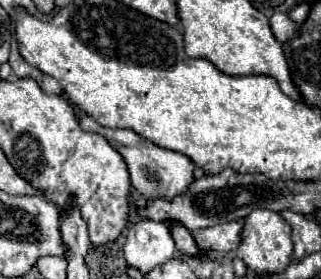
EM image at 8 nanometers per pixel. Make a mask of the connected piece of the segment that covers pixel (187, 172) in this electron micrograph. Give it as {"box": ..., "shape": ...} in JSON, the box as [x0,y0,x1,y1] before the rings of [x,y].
{"box":[79,115,197,201],"shape":[[[81,115],[79,117],[79,127],[83,131],[93,131],[93,133],[103,135],[107,139],[107,143],[121,153],[121,157],[125,159],[127,169],[129,169],[131,185],[147,201],[155,201],[155,199],[173,201],[177,195],[185,195],[189,191],[189,185],[195,181],[193,171],[197,167],[195,167],[195,163],[189,157],[185,157],[185,155],[181,155],[177,151],[169,151],[169,149],[157,147],[157,145],[153,145],[151,141],[143,139],[141,135],[137,135],[131,129],[109,129],[109,127],[103,127],[97,121],[93,121],[89,115]]]}

